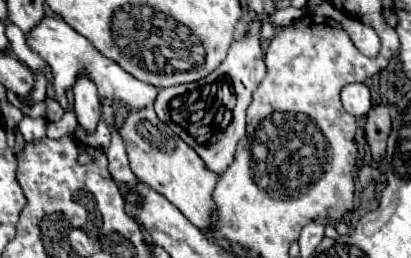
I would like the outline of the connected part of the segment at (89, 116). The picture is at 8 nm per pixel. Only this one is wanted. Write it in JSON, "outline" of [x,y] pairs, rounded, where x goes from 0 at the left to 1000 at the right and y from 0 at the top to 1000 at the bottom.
{"outline":[[[195,295],[190,318],[180,326],[180,434],[185,434],[185,457],[190,457],[190,481],[214,512],[224,519],[243,473],[243,372],[234,357],[234,333],[229,318],[219,318],[214,302]]]}

